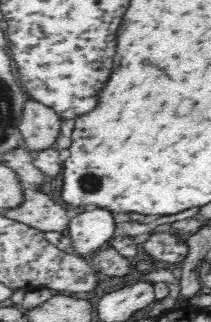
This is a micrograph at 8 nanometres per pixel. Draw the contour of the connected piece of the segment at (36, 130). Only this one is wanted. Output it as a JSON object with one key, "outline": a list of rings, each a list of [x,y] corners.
{"outline":[[[28,98],[18,128],[30,152],[39,152],[54,145],[60,133],[61,117],[50,107]]]}

